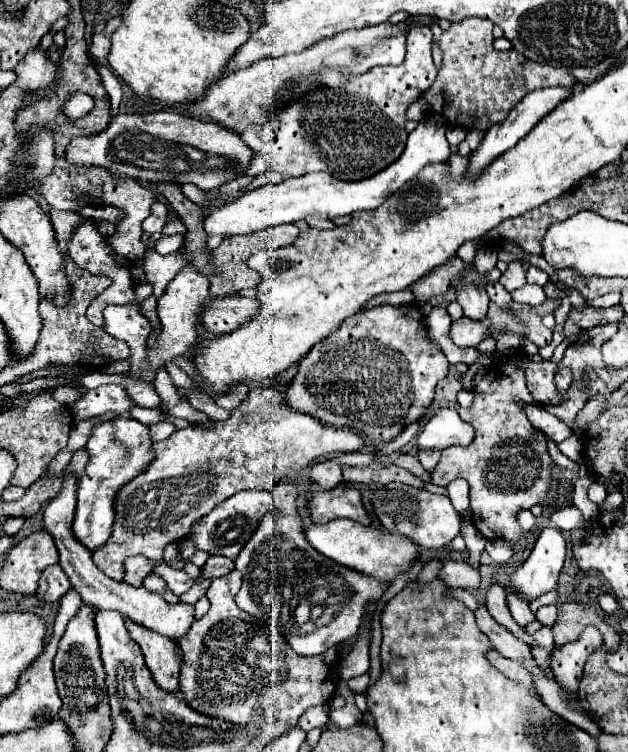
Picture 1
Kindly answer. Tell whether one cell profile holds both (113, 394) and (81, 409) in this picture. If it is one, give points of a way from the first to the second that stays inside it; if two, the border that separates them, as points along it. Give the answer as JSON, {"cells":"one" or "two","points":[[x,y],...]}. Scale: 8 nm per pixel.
{"cells":"one","points":[[105,389],[99,403],[83,413]]}

